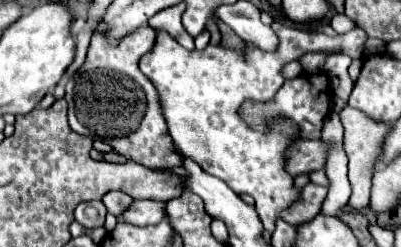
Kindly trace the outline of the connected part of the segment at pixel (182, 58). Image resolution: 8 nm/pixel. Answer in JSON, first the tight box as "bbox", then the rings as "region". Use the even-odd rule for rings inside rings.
{"bbox":[139,21,367,231],"region":[[[273,21],[273,31],[279,37],[275,51],[263,51],[257,45],[245,43],[243,49],[225,45],[207,45],[203,51],[181,47],[169,33],[157,31],[155,45],[139,61],[141,73],[155,85],[163,117],[167,121],[169,135],[181,155],[191,157],[199,167],[225,181],[235,193],[251,195],[255,199],[257,215],[267,231],[273,231],[275,219],[295,199],[299,189],[293,187],[293,177],[283,171],[283,153],[297,139],[297,127],[291,121],[277,121],[269,133],[251,131],[237,115],[241,101],[269,101],[283,85],[281,67],[289,61],[299,59],[309,51],[341,51],[351,57],[348,72],[355,82],[363,67],[359,58],[365,51],[367,35],[361,27],[345,35],[323,35],[297,31],[291,23]]]}

